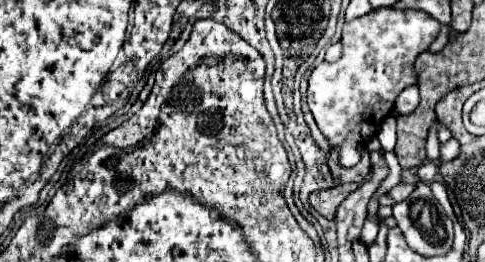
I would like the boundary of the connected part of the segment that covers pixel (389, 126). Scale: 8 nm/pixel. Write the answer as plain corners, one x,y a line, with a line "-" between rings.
388,116
388,118
382,122
382,128
380,128
380,132
378,132
378,140
380,140
384,152
394,150
394,144
396,144
396,118

